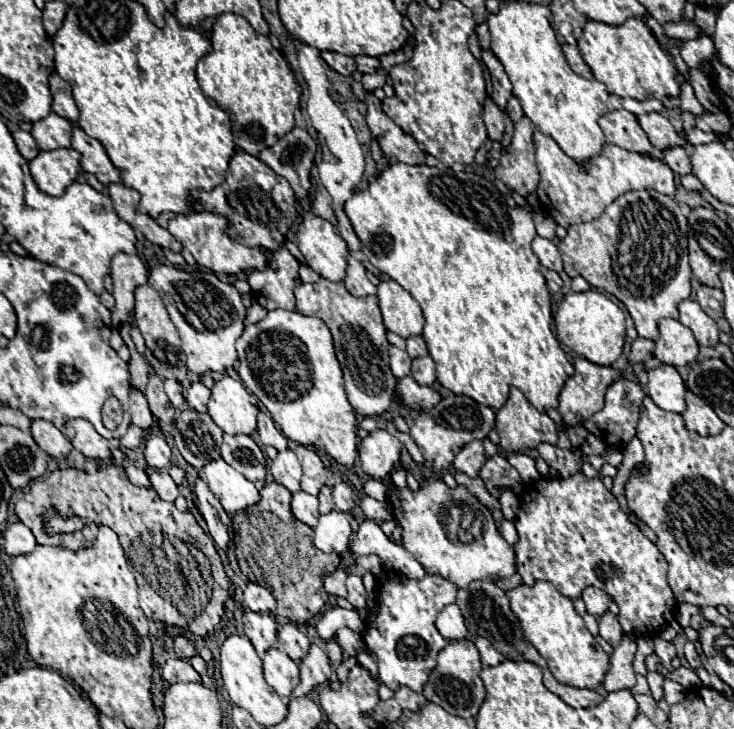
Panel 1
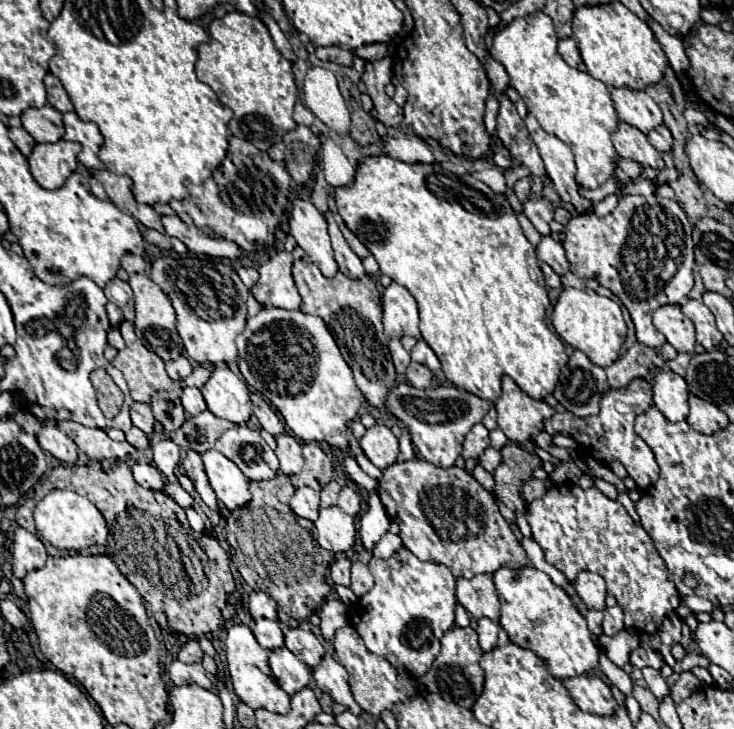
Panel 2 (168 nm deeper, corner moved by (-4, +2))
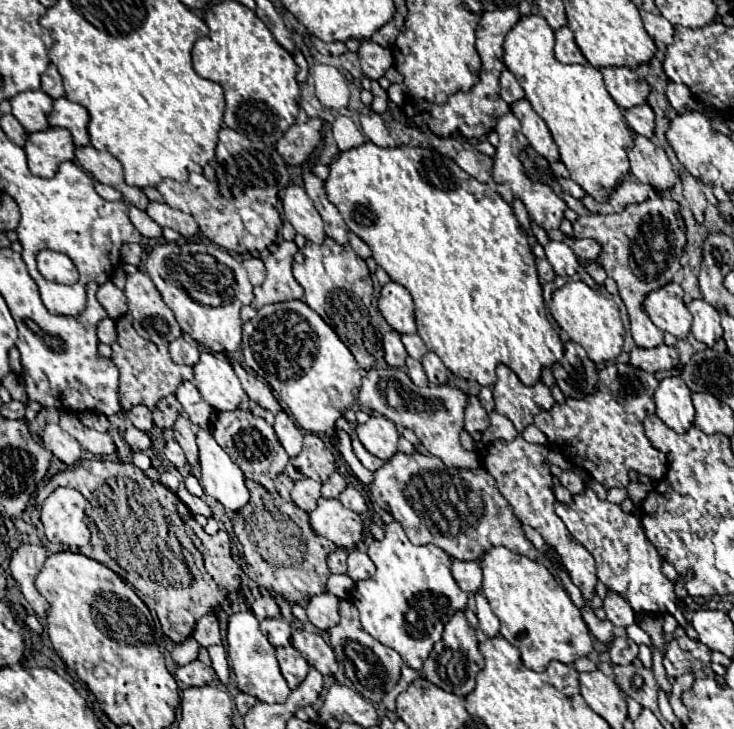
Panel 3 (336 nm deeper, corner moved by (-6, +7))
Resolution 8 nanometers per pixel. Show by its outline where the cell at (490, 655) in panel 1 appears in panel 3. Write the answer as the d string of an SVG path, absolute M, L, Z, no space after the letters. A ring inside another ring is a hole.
M476 593L476 617L480 621L480 631L486 635L486 637L496 637L498 631L500 631L500 621L498 617L494 615L494 611L490 609L486 597L482 593Z

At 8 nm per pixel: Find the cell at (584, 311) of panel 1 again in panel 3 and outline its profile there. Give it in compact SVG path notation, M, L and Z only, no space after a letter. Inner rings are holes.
M570 281L562 289L554 291L550 313L556 319L558 326L568 333L570 340L580 343L586 349L588 357L594 363L598 363L598 365L608 363L620 355L622 343L624 343L624 339L622 339L624 325L620 319L620 311L610 297L592 291L582 281Z

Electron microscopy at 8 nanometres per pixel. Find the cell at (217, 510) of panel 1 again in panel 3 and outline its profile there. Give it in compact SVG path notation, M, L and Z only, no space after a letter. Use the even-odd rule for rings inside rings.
M178 417L178 421L174 423L174 437L180 443L188 465L192 467L192 473L198 475L200 473L200 461L198 461L198 445L196 445L196 433L190 427L190 421L186 417Z

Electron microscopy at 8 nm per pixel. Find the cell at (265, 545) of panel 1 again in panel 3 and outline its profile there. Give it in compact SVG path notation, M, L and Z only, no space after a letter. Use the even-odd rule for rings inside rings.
M282 473L278 475L278 489L270 493L262 485L254 481L246 481L250 489L250 501L244 505L236 517L234 517L234 533L238 541L252 543L254 553L244 549L244 559L248 565L248 575L268 591L278 591L284 599L294 601L298 605L306 605L314 595L326 593L326 581L330 577L326 557L328 557L328 543L324 537L318 537L308 521L308 513L300 511L290 501L290 489L294 487L294 481ZM292 509L296 509L296 515L292 515ZM298 521L298 523L296 523ZM260 557L260 559L258 559Z

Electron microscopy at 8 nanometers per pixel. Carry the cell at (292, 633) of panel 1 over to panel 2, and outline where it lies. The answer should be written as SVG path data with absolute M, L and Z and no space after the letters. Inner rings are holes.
M290 628L290 630L286 630L284 636L286 636L288 650L310 668L318 666L320 660L326 656L324 646L320 644L320 640L310 630Z

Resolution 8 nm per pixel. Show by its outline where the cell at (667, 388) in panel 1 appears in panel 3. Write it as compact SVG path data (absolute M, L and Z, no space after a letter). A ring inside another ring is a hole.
M672 375L660 381L654 393L654 403L656 415L676 433L684 433L694 423L694 405L690 399L690 389L680 375Z

